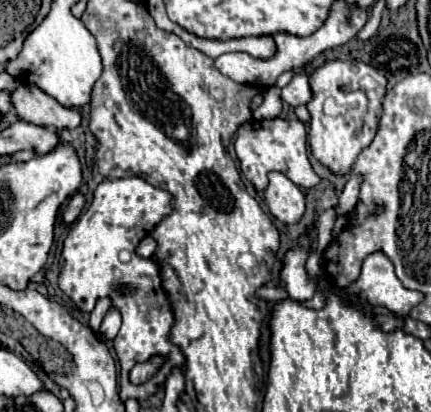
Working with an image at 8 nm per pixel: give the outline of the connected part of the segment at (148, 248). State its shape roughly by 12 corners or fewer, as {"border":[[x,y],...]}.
{"border":[[153,235],[137,245],[141,257],[153,257],[157,241]]}

